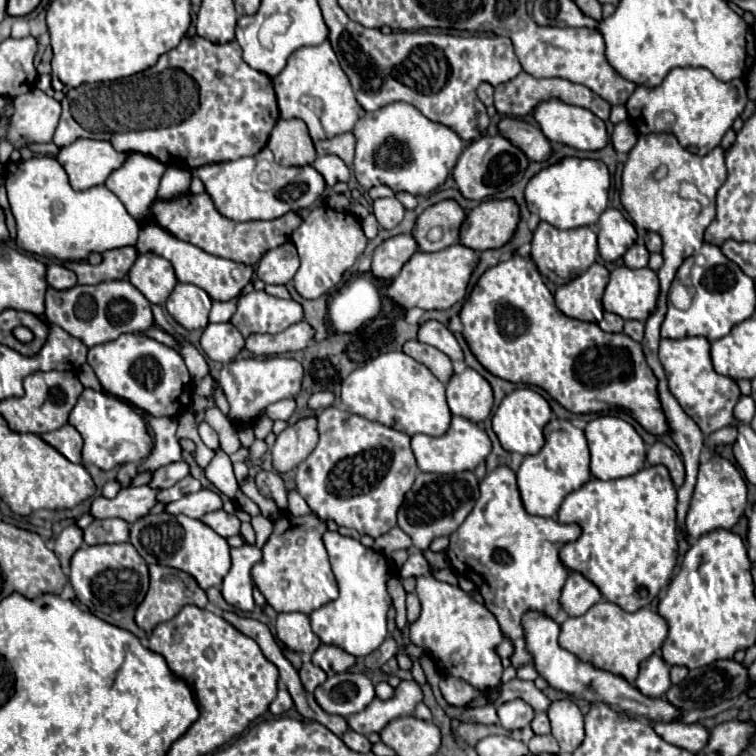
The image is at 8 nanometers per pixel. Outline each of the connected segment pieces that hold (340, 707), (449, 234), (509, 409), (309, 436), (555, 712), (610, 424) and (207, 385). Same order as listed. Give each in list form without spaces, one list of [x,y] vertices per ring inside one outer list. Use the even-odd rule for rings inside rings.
[[[335,673],[315,689],[317,703],[333,715],[353,715],[373,701],[373,683],[363,673]]]
[[[451,199],[439,201],[427,207],[415,221],[413,237],[417,241],[417,249],[423,253],[441,251],[459,241],[459,227],[465,219],[465,211]],[[433,227],[443,229],[443,237],[439,241],[429,241],[429,231]]]
[[[515,389],[497,407],[493,415],[493,431],[499,437],[505,451],[533,455],[543,447],[543,427],[547,425],[549,419],[551,419],[551,407],[537,391]]]
[[[303,417],[295,425],[289,425],[277,435],[277,441],[271,449],[273,467],[279,473],[287,473],[297,467],[317,445],[317,417]]]
[[[569,699],[553,701],[547,709],[551,721],[551,735],[557,739],[561,751],[573,753],[577,745],[581,745],[583,733],[583,713],[579,707]]]
[[[597,417],[587,423],[585,427],[585,437],[589,443],[591,451],[591,473],[597,479],[619,479],[619,477],[629,477],[645,467],[645,443],[639,437],[639,433],[629,425],[627,421],[619,417]]]
[[[210,374],[206,375],[201,381],[194,384],[194,392],[200,396],[210,397],[213,381]]]

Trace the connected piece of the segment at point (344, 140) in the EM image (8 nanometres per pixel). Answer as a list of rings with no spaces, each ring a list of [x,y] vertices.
[[[341,133],[331,139],[323,139],[315,145],[317,155],[337,155],[341,157],[349,167],[353,167],[353,153],[355,153],[355,137],[353,133]]]

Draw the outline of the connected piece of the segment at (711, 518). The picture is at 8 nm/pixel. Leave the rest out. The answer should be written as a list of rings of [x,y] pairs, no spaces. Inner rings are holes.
[[[715,455],[699,467],[697,485],[691,497],[689,513],[685,517],[685,529],[691,539],[697,539],[703,533],[715,529],[731,529],[743,515],[745,507],[747,507],[747,485],[741,471],[731,461]]]

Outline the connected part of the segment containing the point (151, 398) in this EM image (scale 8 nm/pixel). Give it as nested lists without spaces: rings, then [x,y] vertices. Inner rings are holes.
[[[121,335],[119,339],[115,341],[107,341],[107,343],[101,343],[101,345],[95,345],[89,349],[89,355],[87,355],[87,363],[93,367],[103,391],[107,391],[109,395],[115,395],[119,399],[125,399],[127,403],[135,405],[137,409],[141,409],[145,415],[151,415],[151,417],[175,417],[179,413],[185,413],[189,407],[191,407],[191,375],[181,359],[181,355],[151,339],[151,337],[145,337],[145,335]]]

